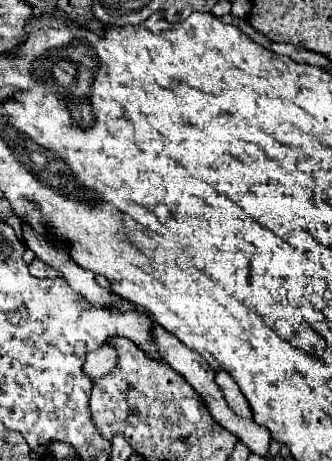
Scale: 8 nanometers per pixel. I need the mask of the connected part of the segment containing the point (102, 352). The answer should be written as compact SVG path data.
M105 343L87 355L83 363L83 371L87 377L95 381L97 377L103 377L105 373L109 373L115 365L117 365L117 351L113 345Z

